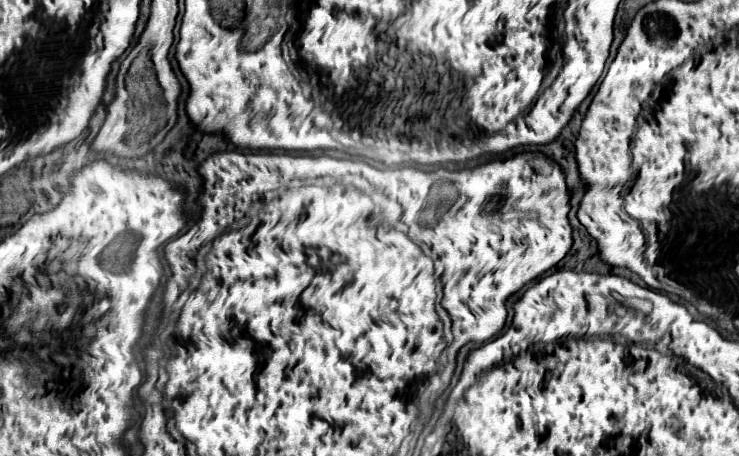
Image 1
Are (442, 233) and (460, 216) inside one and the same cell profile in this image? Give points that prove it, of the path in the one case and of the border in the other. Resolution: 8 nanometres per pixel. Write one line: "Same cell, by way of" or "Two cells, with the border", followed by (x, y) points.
Same cell, by way of (455, 226)

